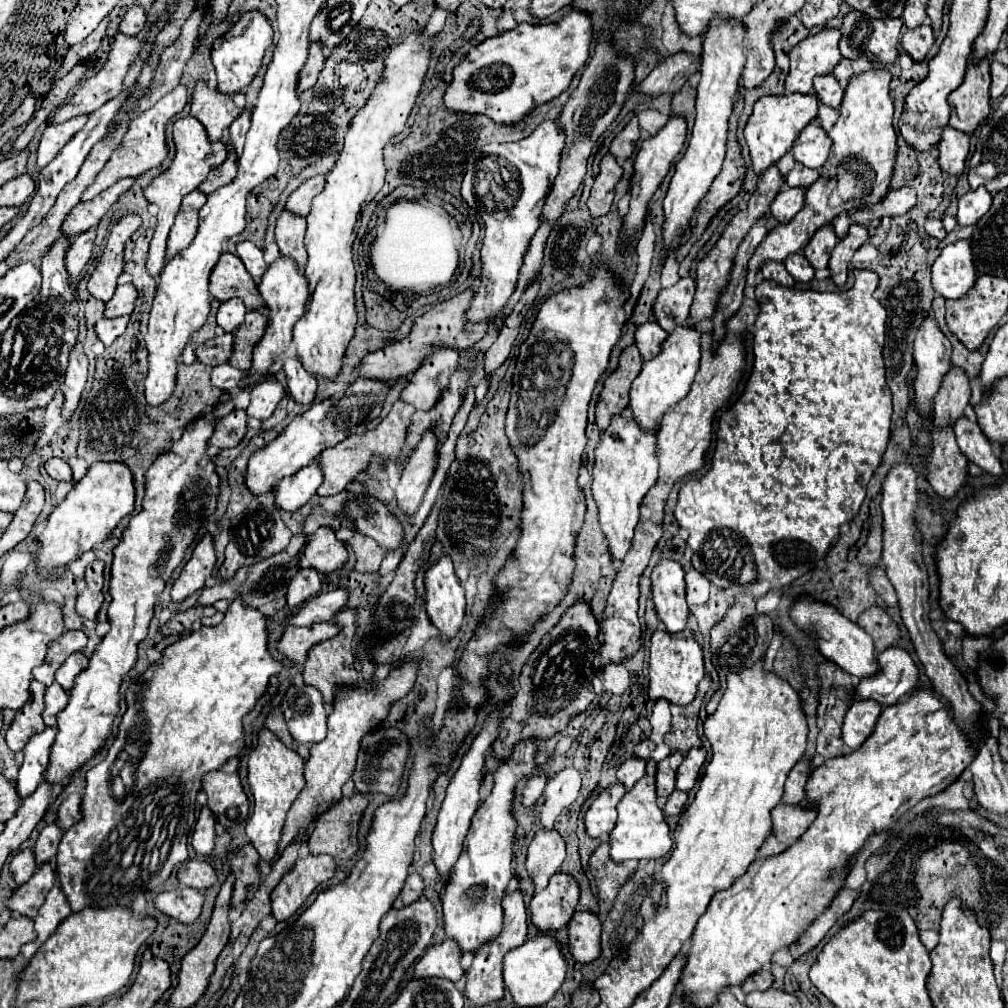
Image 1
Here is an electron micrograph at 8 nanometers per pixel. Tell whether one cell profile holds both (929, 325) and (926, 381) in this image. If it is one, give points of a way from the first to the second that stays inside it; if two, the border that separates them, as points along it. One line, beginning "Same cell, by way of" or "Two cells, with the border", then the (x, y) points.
Same cell, by way of (931, 353)

